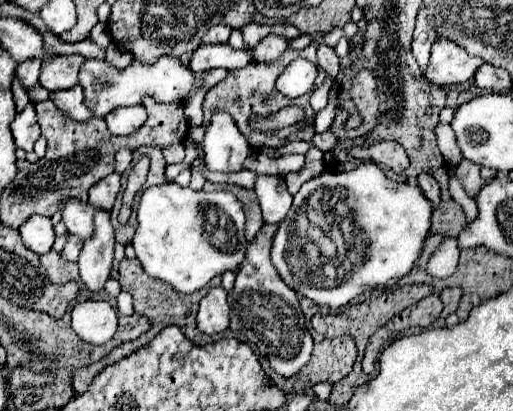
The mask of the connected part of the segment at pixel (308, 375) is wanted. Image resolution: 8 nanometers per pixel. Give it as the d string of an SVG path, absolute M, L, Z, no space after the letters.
M309 327L309 331L313 335L315 347L307 363L307 369L301 369L295 377L289 377L289 379L273 373L273 381L283 393L295 393L295 391L303 393L303 391L309 391L319 381L337 383L353 367L357 349L351 337L343 335L337 339L327 339L327 337L321 337L317 331L313 331L313 327Z

